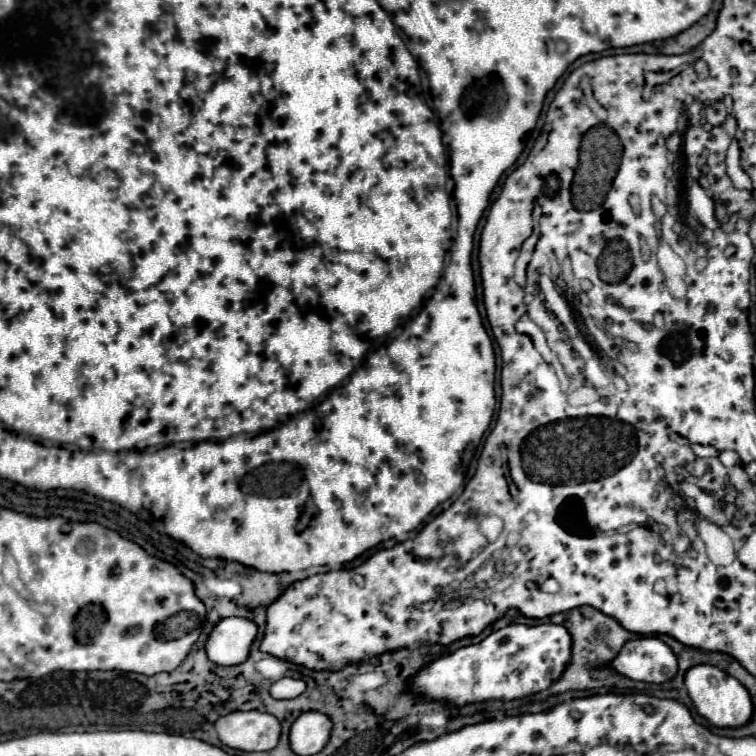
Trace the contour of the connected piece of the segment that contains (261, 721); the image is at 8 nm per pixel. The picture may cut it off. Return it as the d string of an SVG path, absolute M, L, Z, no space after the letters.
M239 711L219 717L215 723L223 745L241 751L271 751L281 735L275 715L261 711Z

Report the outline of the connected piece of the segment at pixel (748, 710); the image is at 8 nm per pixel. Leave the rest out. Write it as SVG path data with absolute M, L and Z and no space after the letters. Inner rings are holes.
M693 665L691 669L687 669L685 687L697 713L715 727L741 727L751 719L753 705L747 689L743 689L743 685L735 681L735 677L713 665Z

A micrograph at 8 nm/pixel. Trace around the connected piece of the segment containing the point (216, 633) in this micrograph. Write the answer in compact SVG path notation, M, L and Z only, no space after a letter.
M243 617L221 619L209 633L207 655L211 661L223 667L241 665L247 661L251 645L257 637L257 623Z

